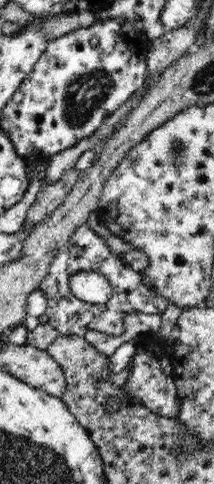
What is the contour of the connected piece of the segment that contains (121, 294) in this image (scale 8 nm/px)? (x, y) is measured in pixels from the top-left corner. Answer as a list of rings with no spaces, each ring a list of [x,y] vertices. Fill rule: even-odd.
[[[87,224],[79,226],[69,238],[69,241],[56,252],[49,266],[47,276],[41,283],[40,290],[47,296],[47,323],[51,324],[61,336],[78,335],[84,337],[89,329],[101,331],[107,335],[123,335],[125,326],[124,315],[127,312],[139,312],[160,315],[171,304],[161,297],[151,286],[151,282],[128,265],[125,265],[114,249],[107,247],[103,238],[99,237]],[[95,272],[103,275],[111,284],[113,295],[108,302],[92,304],[84,302],[73,295],[70,278],[75,273]]]

